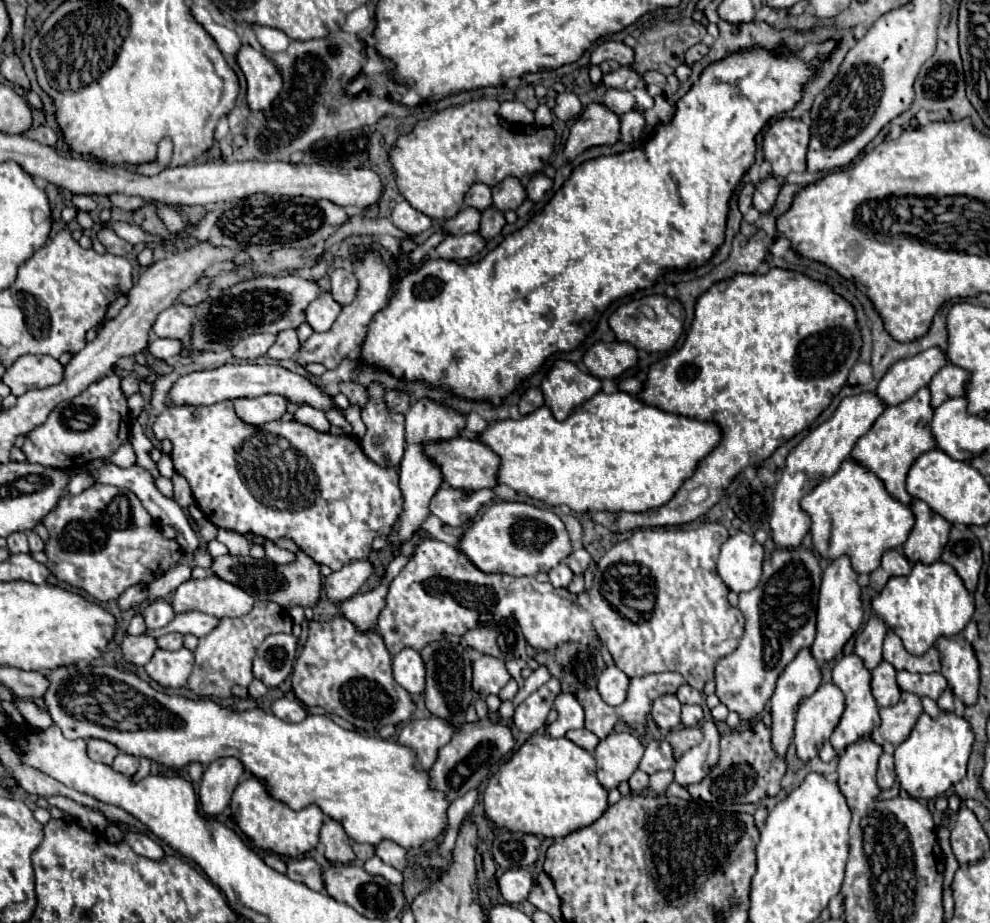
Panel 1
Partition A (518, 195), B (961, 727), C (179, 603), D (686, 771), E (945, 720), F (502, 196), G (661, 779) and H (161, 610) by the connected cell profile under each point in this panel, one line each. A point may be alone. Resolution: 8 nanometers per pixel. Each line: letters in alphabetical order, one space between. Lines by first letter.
A F
B E
C
D
G
H

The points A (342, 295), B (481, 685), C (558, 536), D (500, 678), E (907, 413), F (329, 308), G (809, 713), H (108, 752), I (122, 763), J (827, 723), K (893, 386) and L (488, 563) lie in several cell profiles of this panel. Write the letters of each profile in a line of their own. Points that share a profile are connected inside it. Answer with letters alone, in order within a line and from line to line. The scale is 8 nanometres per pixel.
A
B D
C L
E
F
G J
H
I
K

